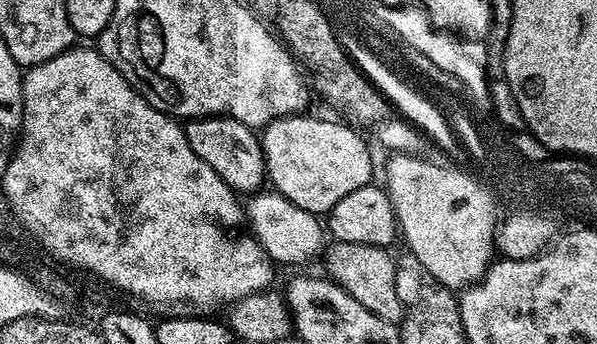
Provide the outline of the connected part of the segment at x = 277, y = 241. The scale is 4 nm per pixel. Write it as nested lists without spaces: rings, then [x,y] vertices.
[[[272,189],[250,194],[243,203],[248,230],[274,264],[305,263],[322,254],[327,246],[327,231],[314,212],[295,205]]]

